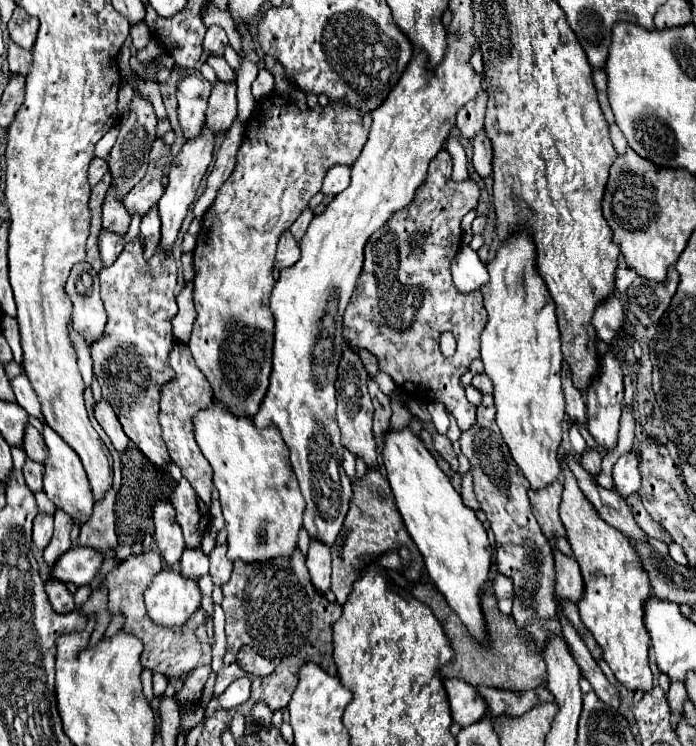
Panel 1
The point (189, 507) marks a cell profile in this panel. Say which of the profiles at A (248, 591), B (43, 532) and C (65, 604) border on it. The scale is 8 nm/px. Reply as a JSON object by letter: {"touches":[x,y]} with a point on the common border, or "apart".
{"A":"apart","B":"apart","C":"apart"}

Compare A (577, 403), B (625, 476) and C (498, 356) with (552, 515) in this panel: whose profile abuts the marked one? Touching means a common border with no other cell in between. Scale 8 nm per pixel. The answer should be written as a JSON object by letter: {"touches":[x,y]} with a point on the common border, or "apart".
{"A":"apart","B":"apart","C":{"touches":[545,486]}}

